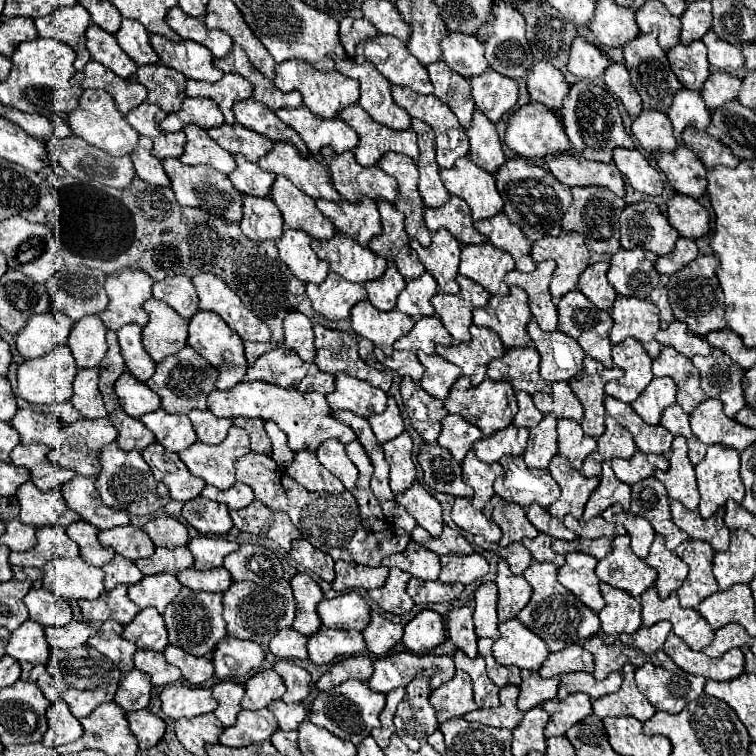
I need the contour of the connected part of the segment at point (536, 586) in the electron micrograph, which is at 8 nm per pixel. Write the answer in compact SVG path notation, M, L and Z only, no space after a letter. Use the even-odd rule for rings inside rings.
M535 563L531 565L523 577L531 583L533 595L529 603L519 611L517 619L527 625L535 635L539 635L549 651L561 651L567 645L579 643L583 639L583 623L585 623L585 639L599 631L599 617L595 611L587 609L571 591L567 591L557 581L557 565L555 563Z

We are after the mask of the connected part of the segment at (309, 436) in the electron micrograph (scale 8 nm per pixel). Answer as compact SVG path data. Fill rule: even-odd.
M241 381L231 389L225 391L211 391L207 395L209 409L217 417L259 417L259 419L271 419L279 425L281 431L287 433L289 445L293 451L315 451L325 439L339 439L341 443L355 441L355 433L347 429L341 421L335 421L331 417L331 409L325 401L325 395L321 393L299 393L295 389L279 389L277 385L263 383L263 381Z

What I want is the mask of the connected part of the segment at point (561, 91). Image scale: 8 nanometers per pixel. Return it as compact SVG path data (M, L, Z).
M549 61L535 63L527 75L527 91L531 99L547 105L553 111L559 111L563 99L567 95L569 85L559 69L555 69Z

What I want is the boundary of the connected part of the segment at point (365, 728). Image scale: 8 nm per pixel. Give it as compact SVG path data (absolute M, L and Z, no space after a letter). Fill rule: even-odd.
M349 679L331 691L321 691L315 697L315 701L311 705L309 721L317 727L325 727L327 731L331 731L333 735L337 735L341 739L351 739L351 743L359 745L371 733L371 729L375 729L379 725L379 713L383 711L383 707L385 707L383 693L371 691L369 685L363 681Z

